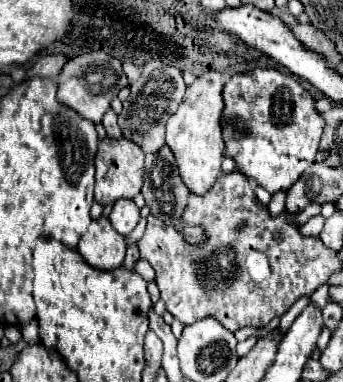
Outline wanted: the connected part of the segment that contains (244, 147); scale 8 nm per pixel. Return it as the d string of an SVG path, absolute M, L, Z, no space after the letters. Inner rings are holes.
M255 68L249 74L235 74L223 86L223 114L221 114L221 128L225 134L225 156L235 160L235 166L247 178L257 180L261 188L275 194L279 190L291 188L297 178L313 164L319 138L323 132L325 122L315 110L313 96L291 76L285 76L277 70L261 70Z

